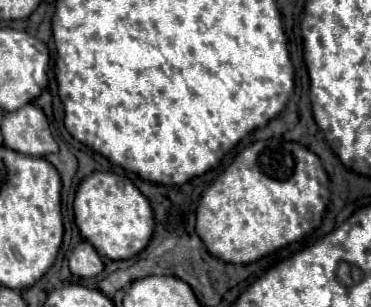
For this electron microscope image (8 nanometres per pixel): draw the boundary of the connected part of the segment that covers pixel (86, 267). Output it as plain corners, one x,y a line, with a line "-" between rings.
82,241
74,247
68,259
68,265
70,265
72,275
78,275
78,277
94,277
104,269
100,255
88,241

